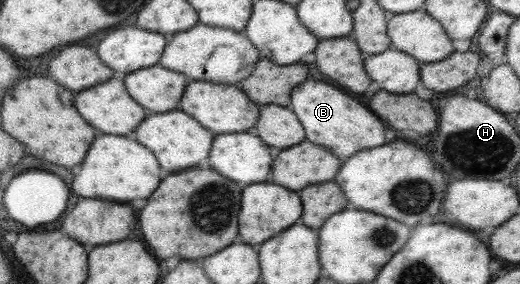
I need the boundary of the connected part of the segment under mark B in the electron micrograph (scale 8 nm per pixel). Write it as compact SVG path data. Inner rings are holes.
M305 79L301 84L293 87L291 90L290 108L299 123L303 124L305 139L317 146L327 148L335 157L341 158L341 162L349 156L353 156L357 150L363 148L373 148L385 144L389 140L389 131L387 125L363 106L355 96L349 96L339 89L325 82ZM385 136L385 138L383 138Z

